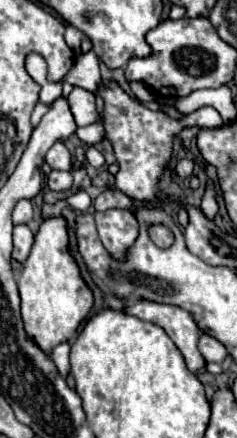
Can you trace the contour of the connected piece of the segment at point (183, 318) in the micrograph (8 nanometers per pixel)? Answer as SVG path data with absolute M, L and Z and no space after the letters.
M140 299L132 305L126 305L122 311L126 315L134 315L138 319L144 319L144 321L150 321L150 323L156 323L158 327L162 327L168 333L168 337L176 343L176 347L180 349L190 371L196 373L200 367L204 367L206 361L198 353L198 347L196 347L200 329L186 309L180 309L176 305Z

